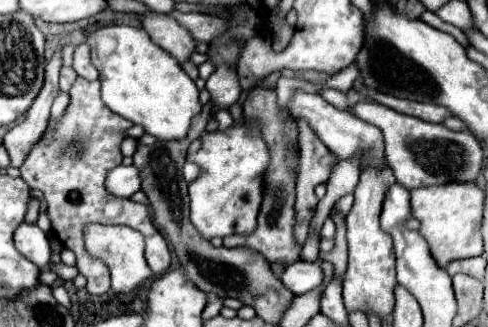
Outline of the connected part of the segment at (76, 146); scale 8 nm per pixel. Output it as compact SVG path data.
M77 77L71 87L71 103L65 111L65 117L57 123L53 133L45 133L37 145L29 151L25 163L21 165L21 179L43 193L49 205L49 219L53 233L59 241L77 255L77 269L87 277L87 291L91 295L103 295L109 291L109 273L107 265L89 255L85 249L85 225L129 225L143 233L145 237L145 259L155 275L165 273L171 265L171 253L165 237L155 229L149 209L131 199L119 199L107 193L105 173L111 167L117 167L123 159L119 145L123 141L123 129L131 127L121 115L113 113L99 95L99 81L87 81Z

